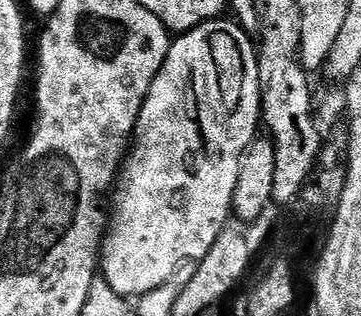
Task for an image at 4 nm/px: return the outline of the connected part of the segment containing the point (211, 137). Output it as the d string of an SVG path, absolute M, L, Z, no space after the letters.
M226 18L216 20L206 20L205 23L195 26L189 32L182 32L170 43L169 53L159 70L159 74L151 82L151 90L141 107L141 113L137 119L137 129L133 132L131 147L123 161L123 167L119 173L119 179L115 184L115 191L111 196L111 215L107 220L107 231L101 245L101 255L99 257L100 275L109 283L111 290L115 290L126 298L140 298L155 290L159 286L168 283L173 276L173 272L181 263L188 260L200 262L215 246L215 238L230 223L231 213L233 212L233 195L235 194L235 182L239 182L239 166L243 154L249 145L253 143L258 135L257 124L249 120L246 124L233 124L233 119L241 112L245 100L254 110L261 106L261 86L257 78L257 57L258 49L251 41L250 33L241 28L240 24L232 19Z

